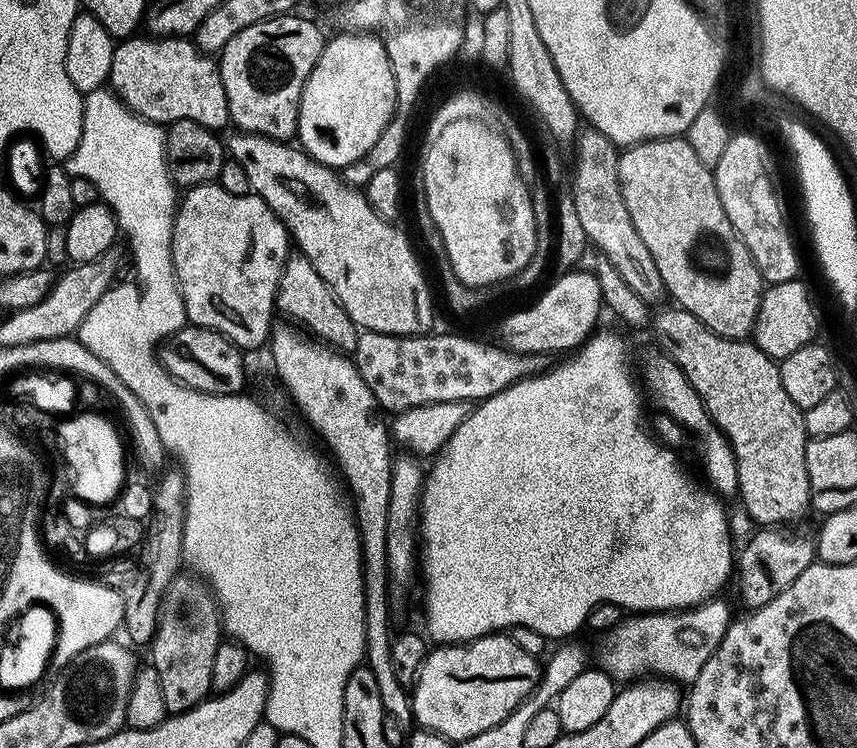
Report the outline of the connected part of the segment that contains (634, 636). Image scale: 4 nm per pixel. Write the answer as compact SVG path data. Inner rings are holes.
M712 598L697 607L683 611L643 613L633 617L628 622L626 620L624 623L617 625L603 639L605 642L600 650L599 667L618 682L629 681L637 677L634 675L646 669L650 671L648 672L650 674L655 673L652 672L654 670L662 670L674 674L677 677L674 678L679 683L691 684L701 673L702 666L716 653L732 621L729 606L720 601L720 598Z

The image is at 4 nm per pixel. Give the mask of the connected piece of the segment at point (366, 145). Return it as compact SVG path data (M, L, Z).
M345 31L344 36L336 36L327 41L322 50L322 54L318 58L318 62L314 66L314 70L310 74L310 78L304 83L304 89L300 95L300 109L298 110L298 118L296 119L296 135L299 147L317 160L318 163L324 164L326 167L335 170L343 170L350 162L354 162L354 158L362 158L362 154L366 154L366 150L370 150L370 146L374 146L374 142L378 142L378 134L382 134L382 130L392 121L392 114L396 111L396 87L394 86L394 74L390 70L390 62L388 61L388 49L383 39L379 40L379 35L365 34L363 32Z

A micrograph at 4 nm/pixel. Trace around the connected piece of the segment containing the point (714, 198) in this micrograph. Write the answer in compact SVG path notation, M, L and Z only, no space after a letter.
M665 138L662 140L644 140L641 144L625 147L620 152L618 174L622 186L622 198L626 202L626 210L630 210L630 218L634 218L634 230L638 230L642 242L646 242L646 250L650 250L650 258L654 258L654 262L658 266L658 274L662 274L662 282L667 295L669 297L673 296L676 299L673 301L679 307L685 308L690 314L694 314L694 318L698 318L709 330L718 333L719 336L725 336L731 340L745 339L755 329L756 315L760 309L760 297L764 295L766 280L760 277L762 269L756 257L748 248L744 237L736 231L736 227L732 225L726 210L722 206L718 190L715 188L713 169L706 167L702 158L698 158L698 154L694 154L694 146L690 146L687 138Z

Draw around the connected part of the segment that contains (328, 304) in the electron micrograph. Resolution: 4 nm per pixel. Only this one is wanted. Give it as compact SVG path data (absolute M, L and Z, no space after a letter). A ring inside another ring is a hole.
M303 254L289 255L288 261L284 264L276 287L275 311L279 315L281 312L284 315L281 317L295 322L301 329L307 330L315 339L327 344L328 347L345 354L355 353L361 329L351 320L346 310L337 303L335 293L311 265L310 259Z

